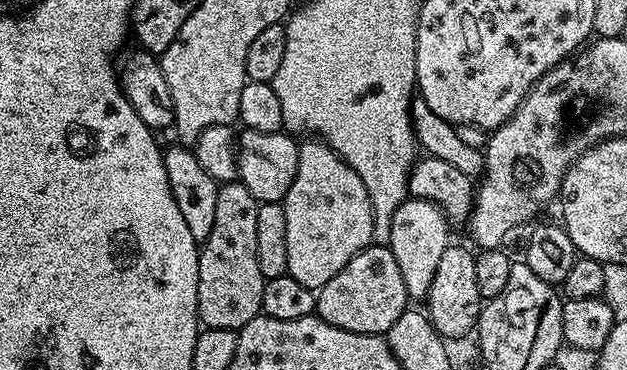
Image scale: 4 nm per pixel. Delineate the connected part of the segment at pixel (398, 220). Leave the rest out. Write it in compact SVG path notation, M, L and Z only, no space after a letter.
M408 197L393 212L391 231L386 245L390 246L393 257L401 267L401 277L405 279L408 299L426 299L429 288L433 284L433 276L437 276L437 264L441 255L452 241L449 221L441 207L427 202L423 198Z

